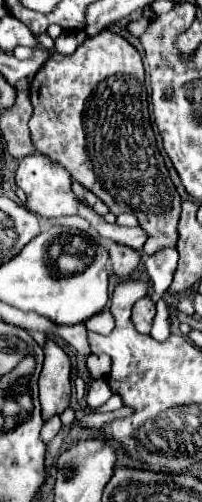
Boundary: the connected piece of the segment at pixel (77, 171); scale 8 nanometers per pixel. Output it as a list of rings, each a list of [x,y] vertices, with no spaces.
[[[103,30],[97,36],[87,38],[83,44],[79,44],[75,54],[71,56],[53,52],[51,58],[43,64],[43,68],[35,74],[29,96],[33,104],[29,130],[35,150],[61,164],[73,180],[99,196],[113,214],[137,216],[141,228],[149,234],[143,246],[143,252],[147,256],[153,256],[163,248],[175,248],[179,238],[177,222],[181,214],[181,198],[169,178],[163,156],[157,150],[147,110],[145,70],[137,48],[131,46],[125,36]]]

